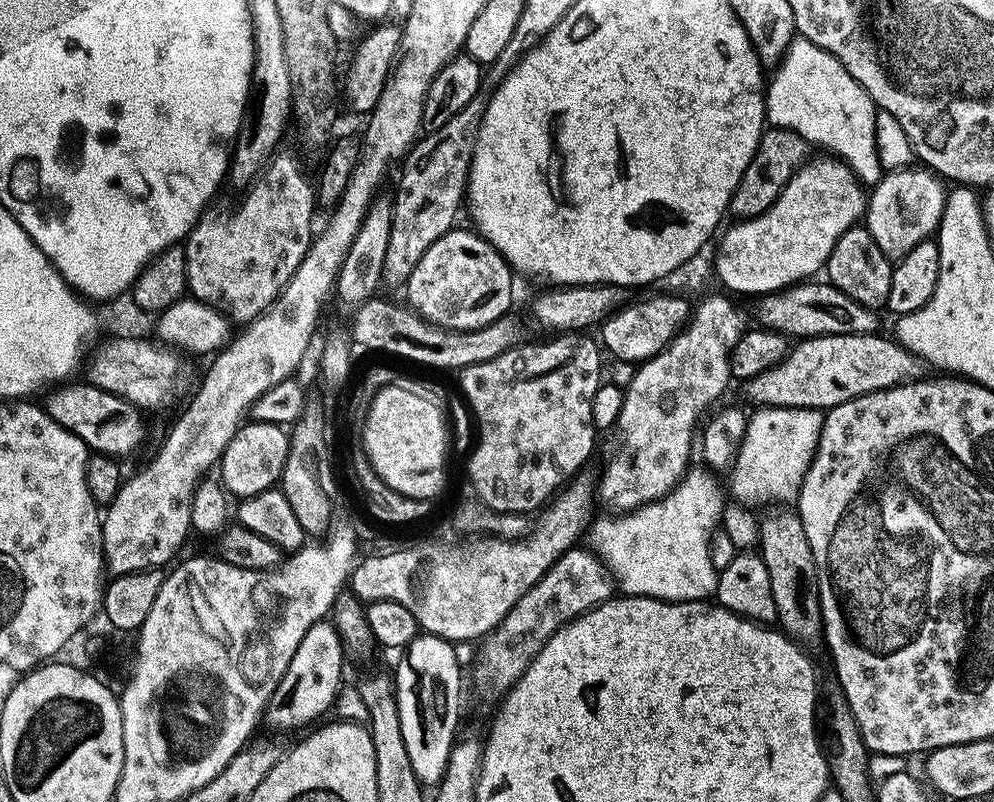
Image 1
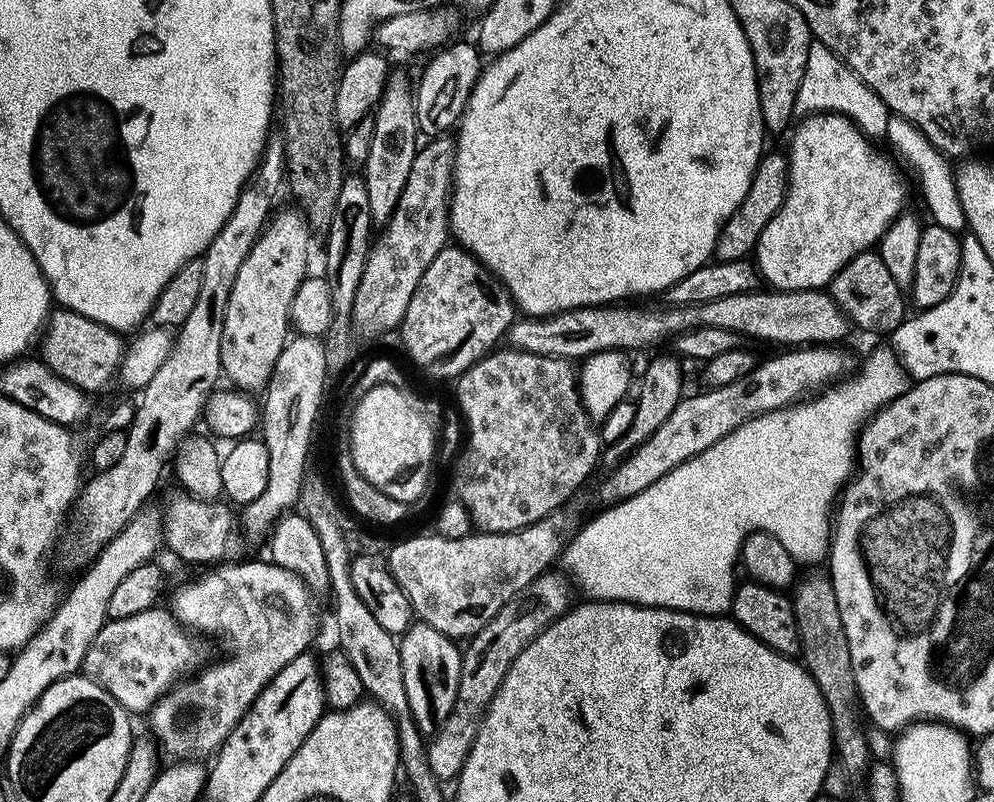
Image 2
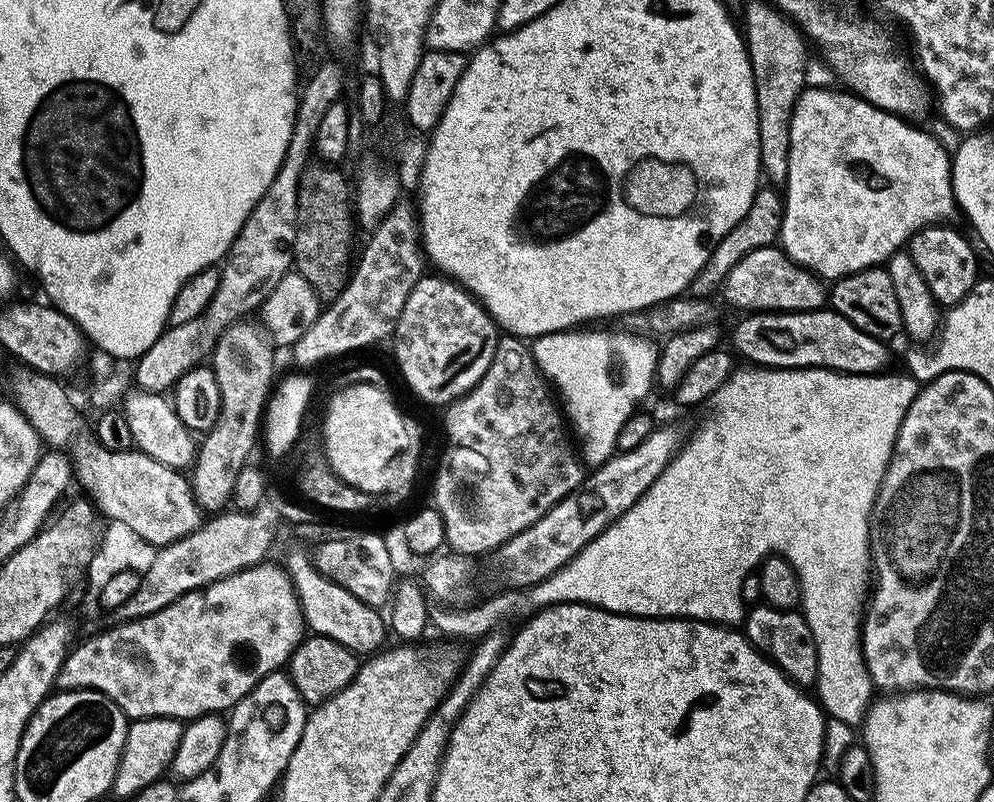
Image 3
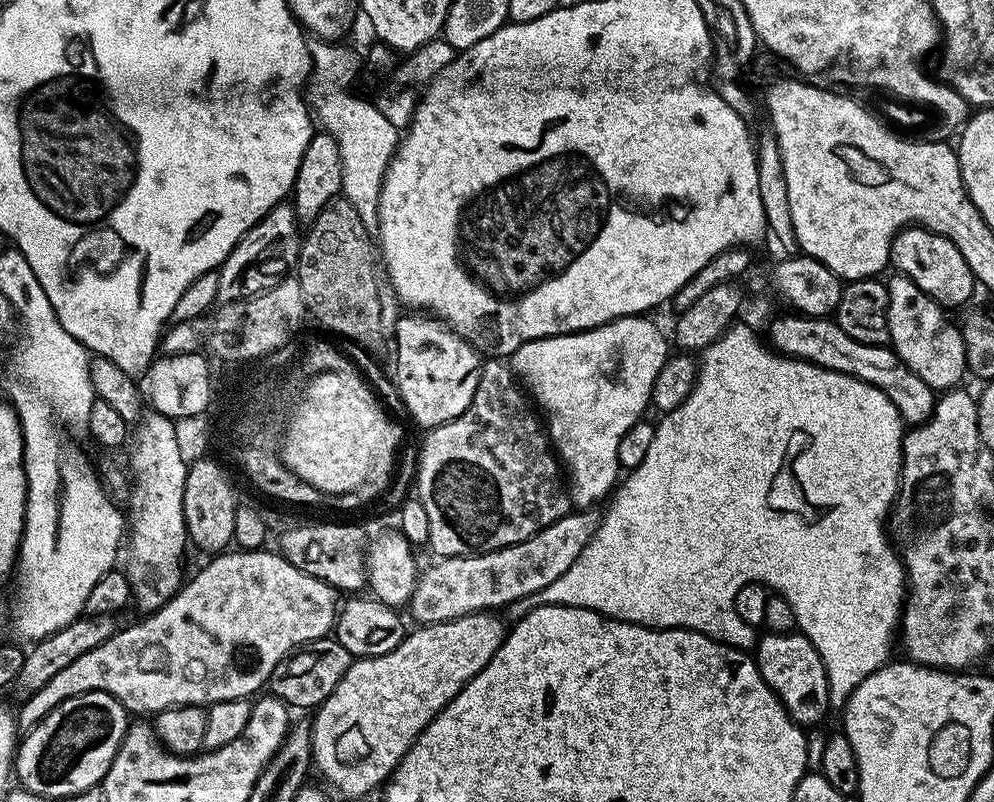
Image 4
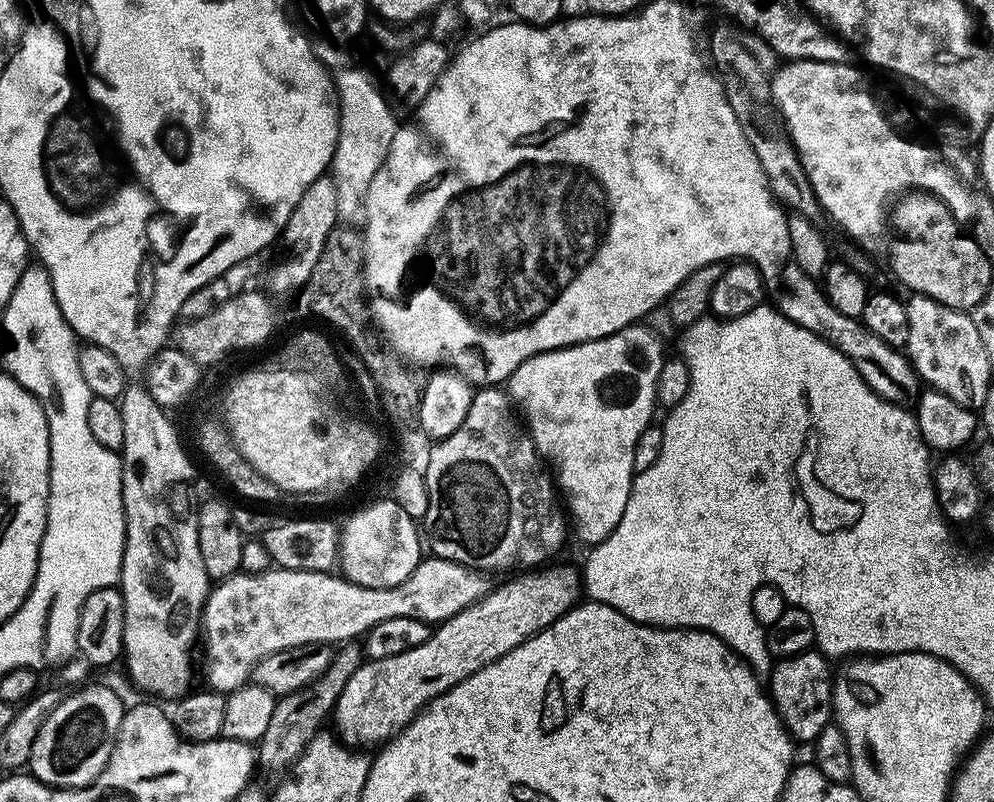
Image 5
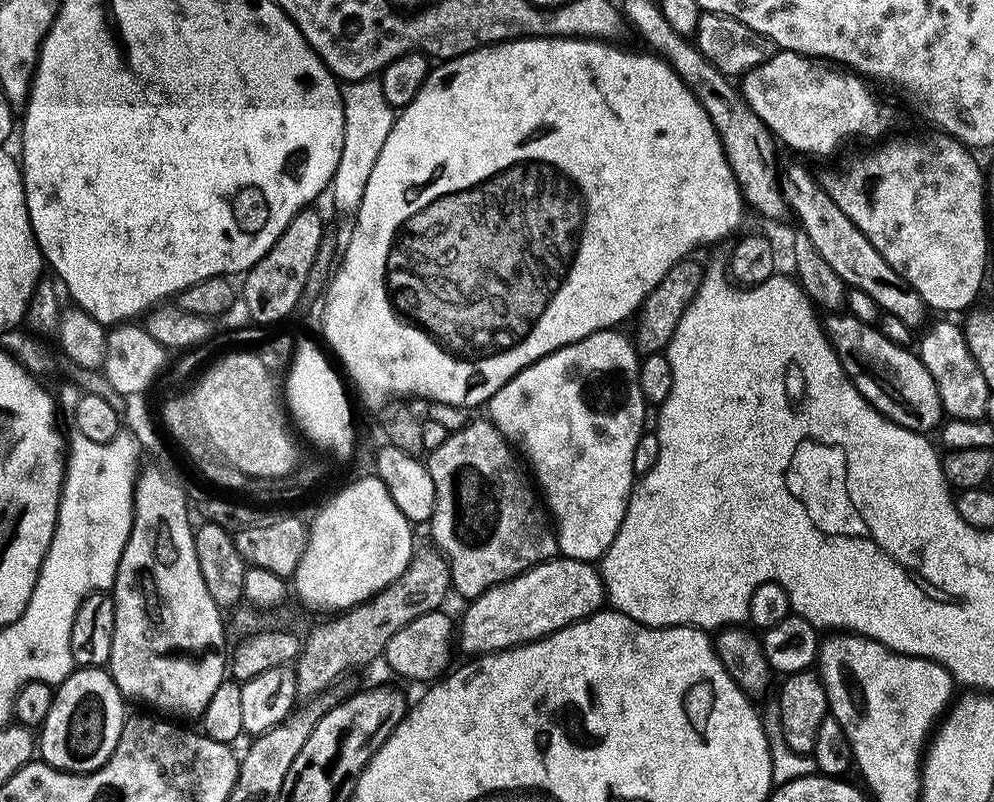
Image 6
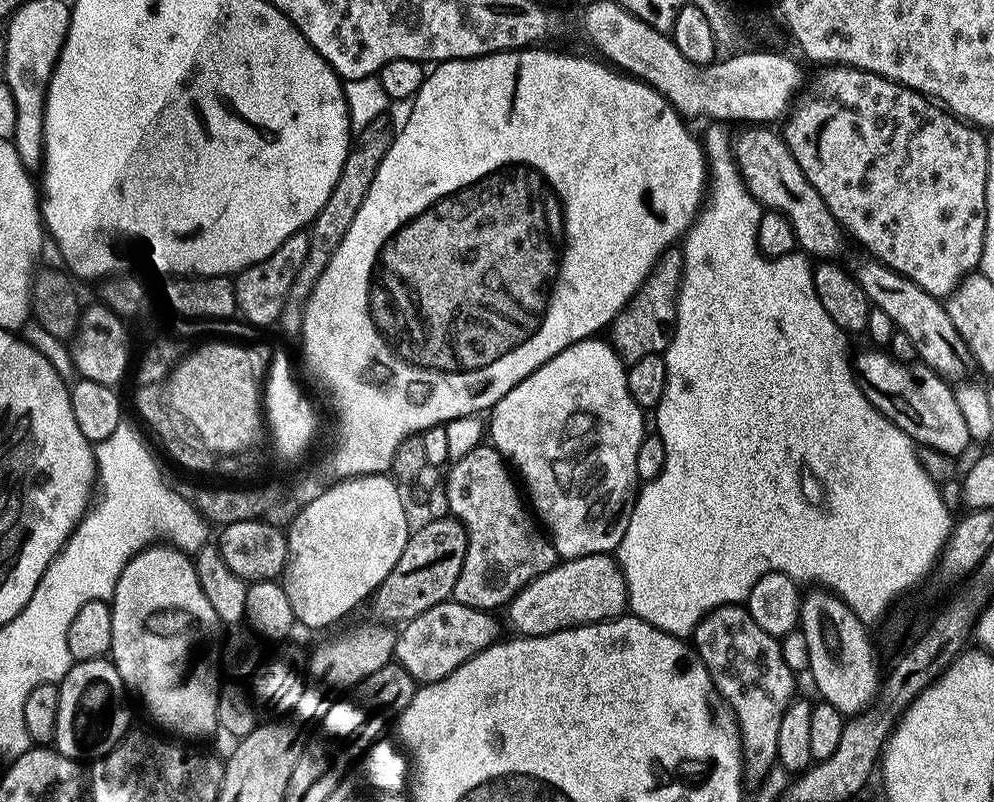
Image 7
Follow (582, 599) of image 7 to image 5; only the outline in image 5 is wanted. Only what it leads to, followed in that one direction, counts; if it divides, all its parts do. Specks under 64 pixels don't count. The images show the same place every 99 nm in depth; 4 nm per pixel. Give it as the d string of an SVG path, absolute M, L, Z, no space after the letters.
M543 568L525 571L528 572L525 576L516 576L497 588L495 585L481 600L475 600L448 620L440 621L421 644L402 650L402 654L362 662L358 670L350 674L350 680L346 682L346 686L342 686L342 692L336 699L334 721L336 720L335 731L339 739L348 746L383 745L397 736L434 698L462 682L462 678L470 678L470 674L482 670L482 666L502 658L502 654L510 654L514 646L518 646L523 640L529 640L534 633L542 631L559 616L569 612L578 600L577 577L575 580L564 568Z

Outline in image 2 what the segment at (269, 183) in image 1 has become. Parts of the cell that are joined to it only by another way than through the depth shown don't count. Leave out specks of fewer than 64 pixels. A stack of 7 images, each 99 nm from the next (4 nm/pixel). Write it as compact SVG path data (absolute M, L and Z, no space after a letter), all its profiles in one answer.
M295 207L284 208L281 212L273 211L263 227L255 244L245 260L238 267L237 277L230 286L230 296L226 298L226 308L222 318L222 350L220 366L225 377L233 380L239 391L247 394L260 394L268 386L278 354L282 354L285 344L290 339L291 304L308 271L308 232L309 225L305 217Z

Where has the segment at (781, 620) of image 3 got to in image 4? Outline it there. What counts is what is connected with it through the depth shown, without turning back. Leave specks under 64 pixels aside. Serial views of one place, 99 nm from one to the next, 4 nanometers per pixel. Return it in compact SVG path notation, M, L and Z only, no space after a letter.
M768 632L756 644L754 659L766 686L782 702L788 716L795 724L816 724L830 712L830 690L826 678L826 666L818 658L818 650L805 638L803 632Z

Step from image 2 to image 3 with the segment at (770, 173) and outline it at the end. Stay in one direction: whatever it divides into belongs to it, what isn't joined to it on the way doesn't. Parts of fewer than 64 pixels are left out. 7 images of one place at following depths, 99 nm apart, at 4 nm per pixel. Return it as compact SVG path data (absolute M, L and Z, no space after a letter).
M772 186L757 188L754 194L754 202L750 202L750 210L746 210L742 222L738 222L738 226L734 226L734 230L730 230L730 234L726 234L726 238L722 238L722 242L718 242L718 246L714 246L710 258L706 258L702 270L698 270L698 274L690 285L691 295L696 298L716 296L721 291L723 282L730 274L730 270L733 270L734 266L737 266L746 254L752 250L775 245L780 234L780 218L783 214L783 195Z

